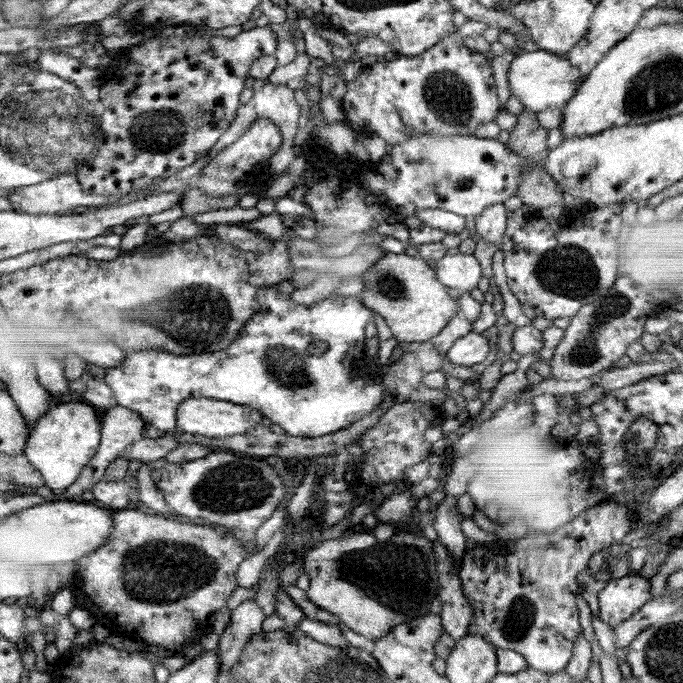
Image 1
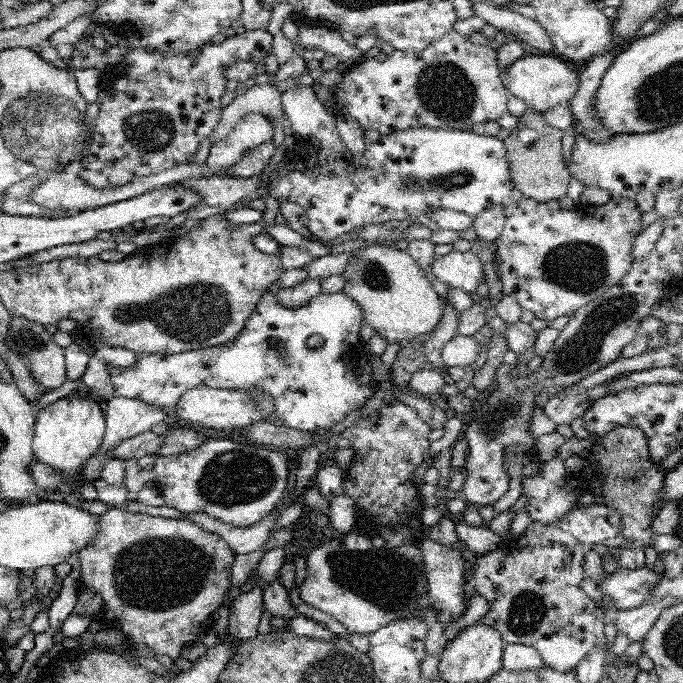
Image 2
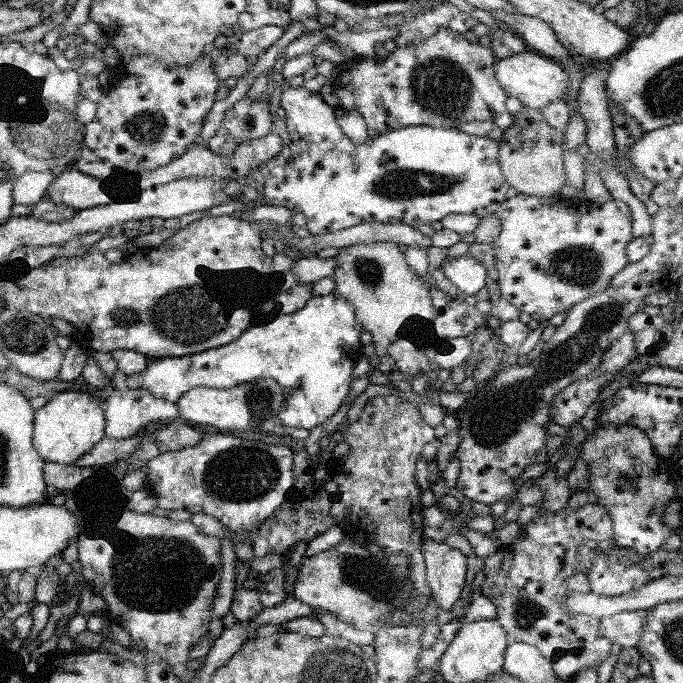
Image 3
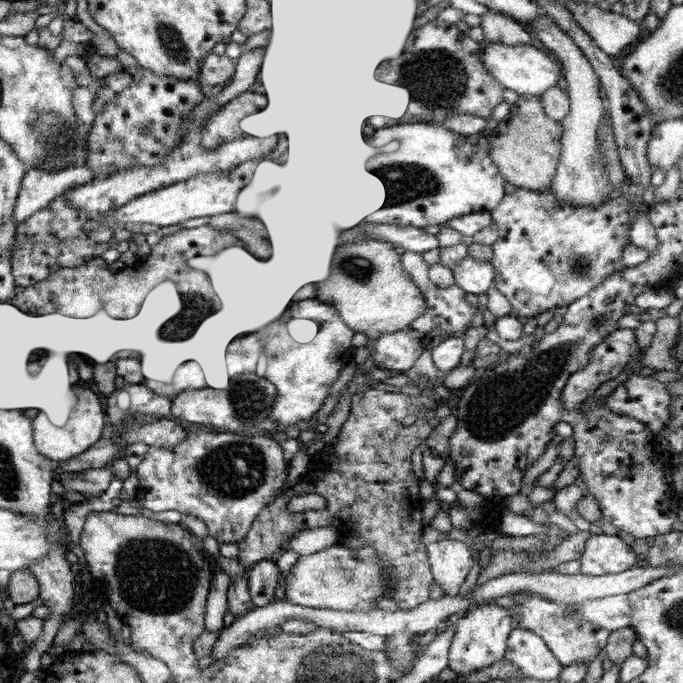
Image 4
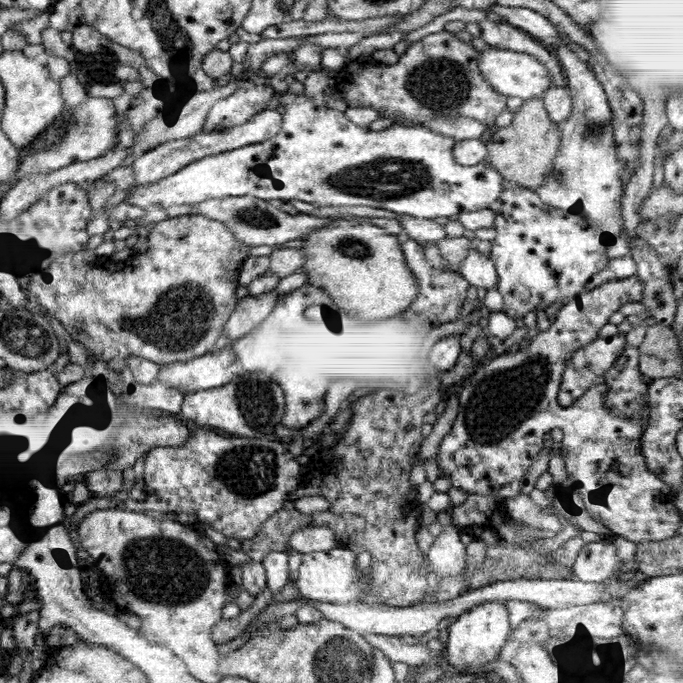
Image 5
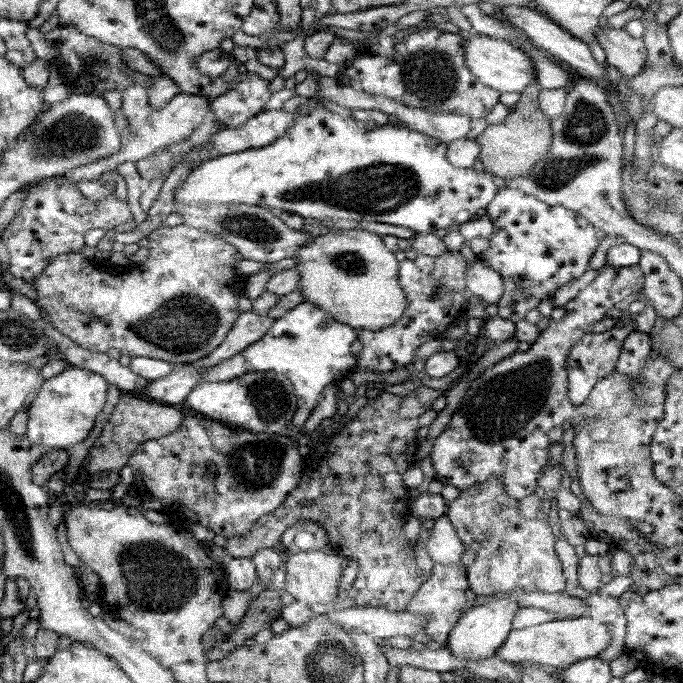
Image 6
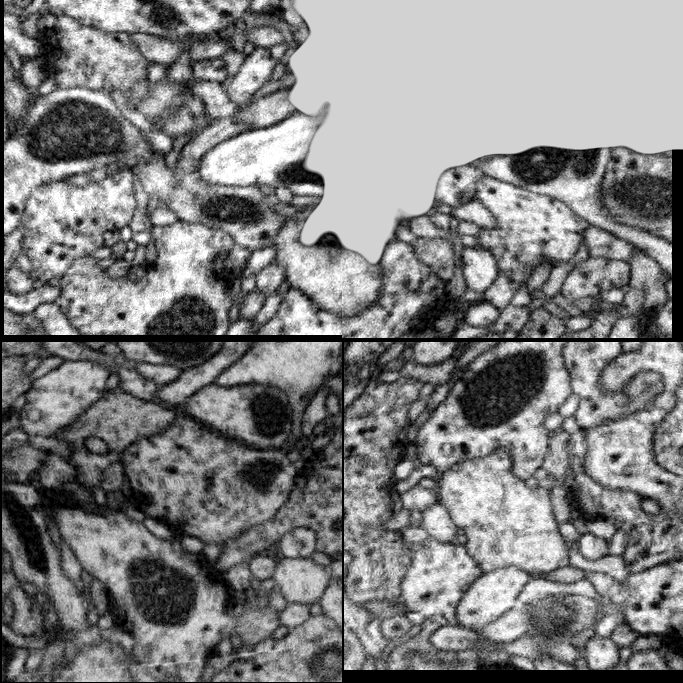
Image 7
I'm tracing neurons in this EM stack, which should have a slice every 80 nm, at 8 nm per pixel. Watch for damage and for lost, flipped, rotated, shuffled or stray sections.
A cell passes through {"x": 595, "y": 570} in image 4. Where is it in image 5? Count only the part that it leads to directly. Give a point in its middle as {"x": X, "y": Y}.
{"x": 597, "y": 562}

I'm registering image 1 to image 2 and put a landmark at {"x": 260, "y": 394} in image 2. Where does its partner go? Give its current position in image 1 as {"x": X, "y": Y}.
{"x": 262, "y": 404}

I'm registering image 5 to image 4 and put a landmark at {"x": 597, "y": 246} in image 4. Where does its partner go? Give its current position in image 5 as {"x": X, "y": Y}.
{"x": 593, "y": 254}

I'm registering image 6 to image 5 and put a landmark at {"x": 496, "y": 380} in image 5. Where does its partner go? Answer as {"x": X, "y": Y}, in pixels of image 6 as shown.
{"x": 499, "y": 382}

